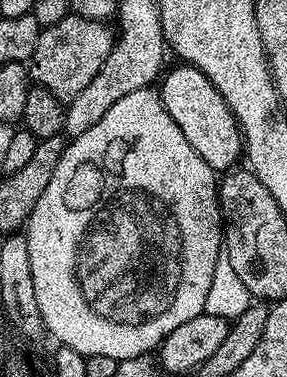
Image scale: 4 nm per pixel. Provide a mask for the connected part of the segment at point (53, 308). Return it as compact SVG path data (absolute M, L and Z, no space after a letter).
M151 87L140 91L131 91L118 100L112 108L100 118L96 127L84 131L84 135L73 138L67 144L64 155L60 155L60 163L56 163L56 171L52 171L52 180L44 195L36 203L32 215L26 220L24 232L28 243L28 259L32 262L32 283L36 286L36 303L40 307L40 315L46 324L47 334L55 337L58 345L72 347L72 351L80 351L83 357L92 355L108 355L108 359L122 360L147 356L157 350L162 340L180 323L188 323L188 319L196 319L196 315L205 313L204 299L208 299L208 286L212 283L212 271L216 271L216 259L223 253L223 216L218 203L219 178L216 170L208 167L200 155L184 139L184 131L176 127L176 119L168 115L162 102L162 94Z

